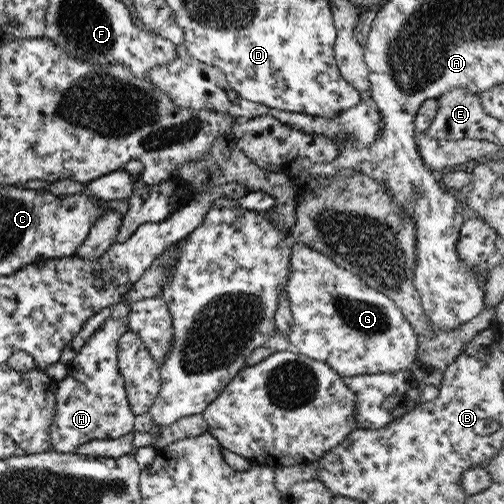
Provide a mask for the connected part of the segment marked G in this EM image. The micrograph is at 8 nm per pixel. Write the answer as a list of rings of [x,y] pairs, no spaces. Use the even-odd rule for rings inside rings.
[[[296,242],[291,246],[290,271],[286,291],[292,315],[287,336],[291,350],[326,363],[340,377],[408,370],[416,360],[418,336],[396,304],[383,292],[370,288],[350,270],[338,266],[324,254]]]

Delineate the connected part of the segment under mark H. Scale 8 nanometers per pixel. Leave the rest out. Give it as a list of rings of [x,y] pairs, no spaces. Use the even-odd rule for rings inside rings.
[[[108,318],[82,346],[76,358],[67,364],[67,377],[56,383],[56,413],[50,425],[52,451],[76,454],[81,444],[94,439],[115,439],[133,430],[135,414],[128,404],[117,365],[118,341],[128,330],[126,319]]]

